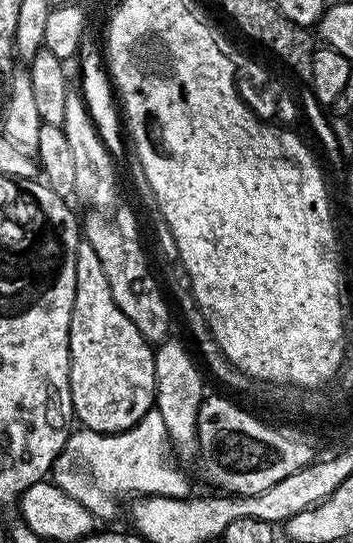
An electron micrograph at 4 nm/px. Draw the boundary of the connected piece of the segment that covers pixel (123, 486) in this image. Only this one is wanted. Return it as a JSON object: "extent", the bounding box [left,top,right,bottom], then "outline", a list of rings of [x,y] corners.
{"extent":[51,408,190,519],"outline":[[[154,408],[148,410],[143,420],[118,434],[74,429],[65,441],[64,450],[53,462],[51,480],[63,488],[71,500],[79,500],[83,508],[92,512],[94,519],[113,518],[120,498],[147,494],[168,498],[190,497],[189,482],[181,471],[173,467],[169,450],[171,441],[167,424],[163,424],[163,415]]]}

